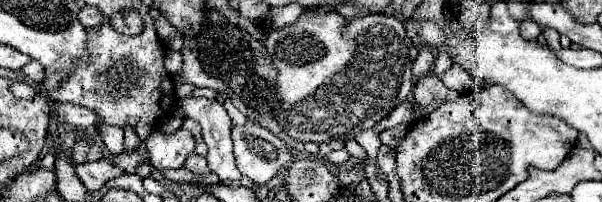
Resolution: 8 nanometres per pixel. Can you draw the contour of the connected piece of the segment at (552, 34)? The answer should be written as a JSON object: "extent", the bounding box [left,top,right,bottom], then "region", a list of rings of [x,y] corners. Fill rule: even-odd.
{"extent":[542,26,560,52],"region":[[[542,26],[542,36],[546,38],[548,46],[550,46],[554,52],[558,52],[558,50],[560,50],[560,34],[558,34],[554,28]]]}

